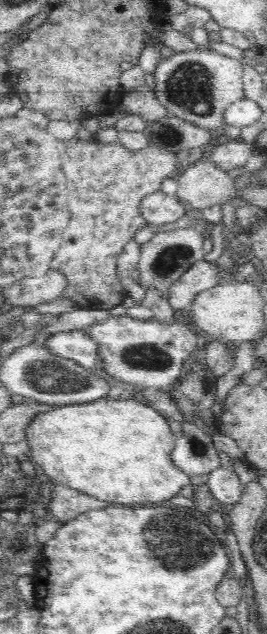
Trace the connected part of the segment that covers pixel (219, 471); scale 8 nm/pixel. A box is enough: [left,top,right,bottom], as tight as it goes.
[204,467,243,505]

